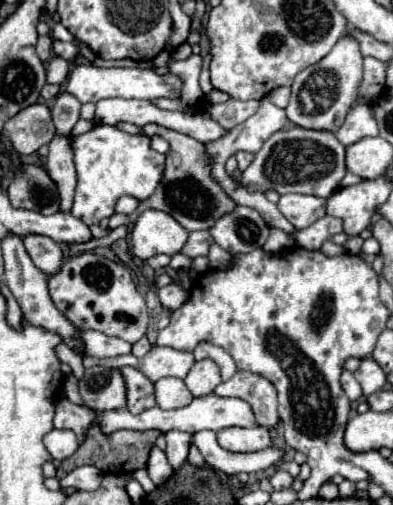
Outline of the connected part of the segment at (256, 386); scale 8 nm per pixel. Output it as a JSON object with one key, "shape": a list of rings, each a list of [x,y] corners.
{"shape":[[[238,371],[230,381],[220,383],[214,389],[220,397],[238,397],[244,399],[256,417],[256,423],[262,427],[276,427],[278,417],[278,399],[276,399],[276,387],[262,375],[250,373],[250,371]]]}

